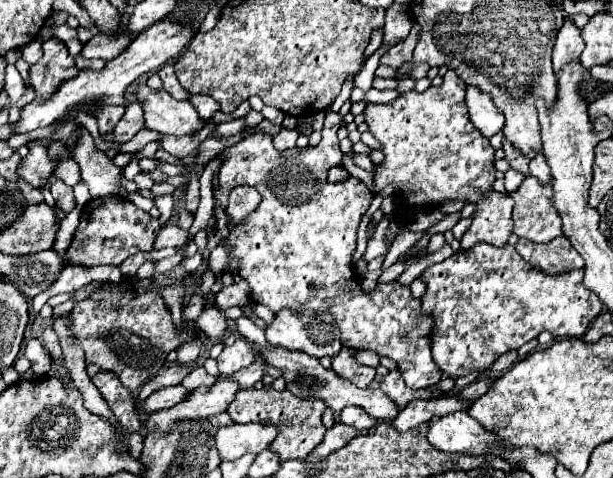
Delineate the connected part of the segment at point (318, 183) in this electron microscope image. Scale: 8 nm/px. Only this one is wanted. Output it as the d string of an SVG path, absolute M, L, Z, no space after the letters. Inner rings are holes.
M327 112L323 130L321 130L321 142L317 146L307 148L293 148L279 152L273 146L273 140L265 132L247 134L239 144L227 148L221 156L225 156L225 162L221 166L221 180L219 188L213 192L217 206L227 204L229 192L239 184L251 184L255 186L263 200L259 208L239 226L229 228L231 234L225 238L209 256L209 268L219 274L225 266L231 270L239 266L239 276L247 280L251 300L257 304L267 306L273 312L279 312L281 308L289 310L301 310L309 308L315 312L331 312L337 320L337 326L341 330L341 342L345 346L357 348L357 350L373 350L379 356L387 356L397 362L397 368L403 374L403 380L409 388L429 388L435 386L441 380L441 370L431 358L431 332L433 332L433 318L431 314L423 314L421 300L411 296L411 290L407 286L401 286L395 282L377 284L375 290L365 292L361 288L361 280L355 278L351 256L357 248L357 228L361 224L363 214L371 206L373 194L367 190L367 186L349 176L341 182L329 184L327 170L333 166L343 164L343 154L339 148L337 130L343 122L343 116L339 112ZM225 244L231 244L231 254L227 252Z

